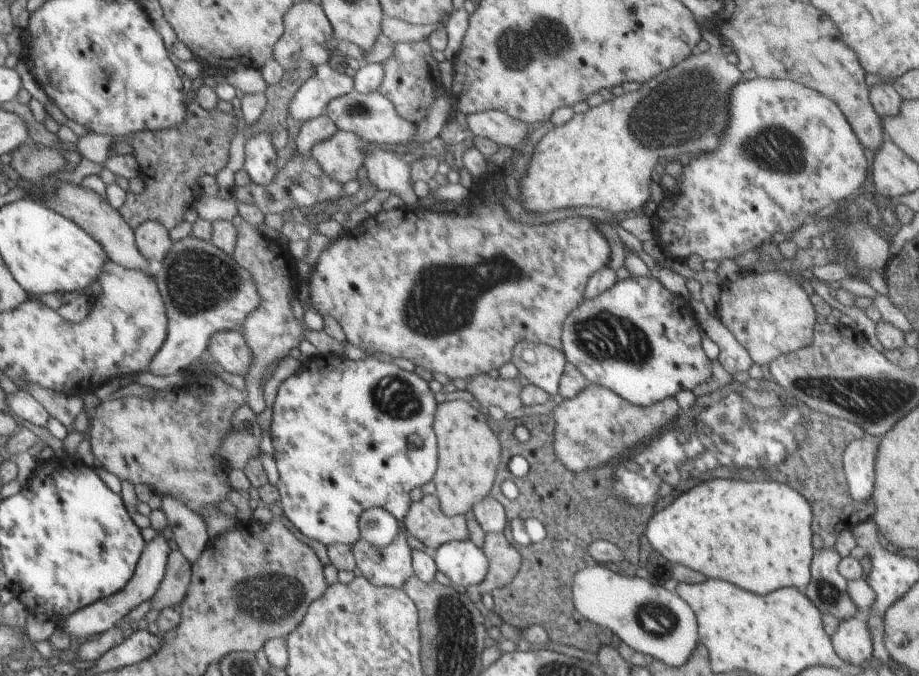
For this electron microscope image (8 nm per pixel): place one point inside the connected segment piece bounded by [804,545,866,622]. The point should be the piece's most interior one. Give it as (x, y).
(827, 590)

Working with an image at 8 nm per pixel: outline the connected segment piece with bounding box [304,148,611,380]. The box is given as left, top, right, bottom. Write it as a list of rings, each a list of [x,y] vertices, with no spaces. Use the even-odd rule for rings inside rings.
[[[520,148],[506,160],[505,165],[500,167],[500,173],[494,176],[488,174],[486,178],[480,179],[480,184],[475,192],[470,189],[470,204],[468,204],[468,214],[460,216],[453,212],[430,212],[426,208],[402,209],[399,212],[388,214],[378,213],[375,217],[369,216],[362,224],[354,226],[350,230],[345,230],[338,237],[334,238],[334,243],[328,250],[322,252],[317,264],[314,276],[310,282],[304,283],[304,292],[318,309],[322,317],[327,314],[333,316],[342,326],[348,343],[362,350],[366,355],[376,355],[386,358],[402,358],[414,362],[416,366],[422,366],[432,373],[440,372],[451,380],[456,378],[464,379],[476,377],[480,374],[487,374],[491,370],[499,370],[504,364],[512,361],[512,354],[515,347],[520,342],[530,342],[534,345],[549,345],[562,350],[561,335],[563,325],[570,312],[583,302],[583,295],[588,280],[608,266],[611,260],[611,250],[606,238],[597,228],[591,219],[584,217],[566,218],[551,224],[530,226],[530,224],[520,224],[510,218],[503,204],[503,191],[505,190],[505,178],[514,171],[516,158],[519,156]]]

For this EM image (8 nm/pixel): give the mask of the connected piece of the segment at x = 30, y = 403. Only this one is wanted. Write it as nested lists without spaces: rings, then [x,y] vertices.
[[[18,388],[12,394],[6,394],[6,404],[17,421],[25,420],[40,427],[46,427],[48,412],[24,390]]]

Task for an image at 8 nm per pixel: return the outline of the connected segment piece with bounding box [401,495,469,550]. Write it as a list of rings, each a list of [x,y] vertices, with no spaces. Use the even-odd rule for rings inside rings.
[[[424,495],[420,502],[412,502],[408,515],[401,523],[411,536],[426,548],[437,550],[449,541],[469,539],[467,519],[464,515],[448,517],[439,508],[436,495]]]

